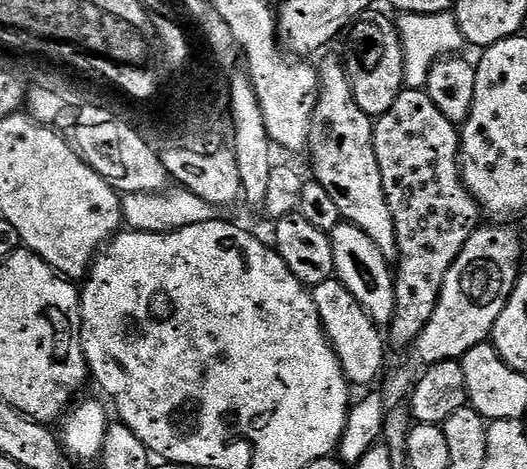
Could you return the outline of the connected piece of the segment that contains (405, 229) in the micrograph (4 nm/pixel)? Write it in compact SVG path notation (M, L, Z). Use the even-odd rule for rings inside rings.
M402 89L401 95L391 104L386 114L380 115L373 124L375 156L379 160L379 172L383 176L383 192L395 220L395 312L387 326L387 338L397 346L412 347L417 337L427 328L431 312L435 312L437 301L443 288L443 280L455 264L463 244L472 236L483 218L478 202L469 195L469 190L461 181L461 140L458 127L439 108L424 90Z

